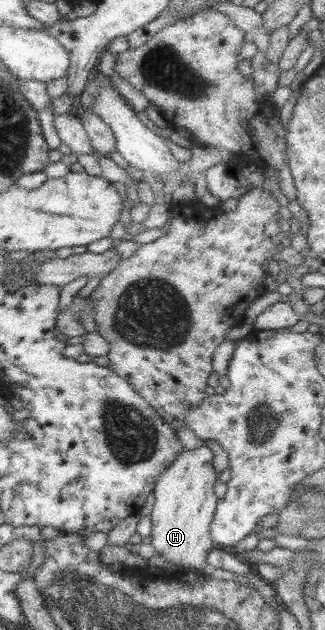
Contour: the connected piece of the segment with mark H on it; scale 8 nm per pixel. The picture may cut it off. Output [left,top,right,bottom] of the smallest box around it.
[151,443,217,575]

